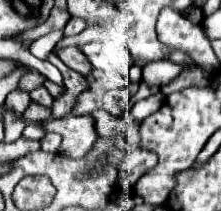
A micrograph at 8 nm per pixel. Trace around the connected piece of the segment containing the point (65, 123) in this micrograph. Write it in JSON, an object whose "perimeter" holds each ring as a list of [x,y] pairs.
{"perimeter":[[[65,115],[61,119],[47,119],[35,125],[39,125],[45,133],[51,133],[51,131],[59,133],[63,137],[59,153],[75,159],[83,157],[97,139],[97,131],[91,115],[83,115],[83,117]]]}

